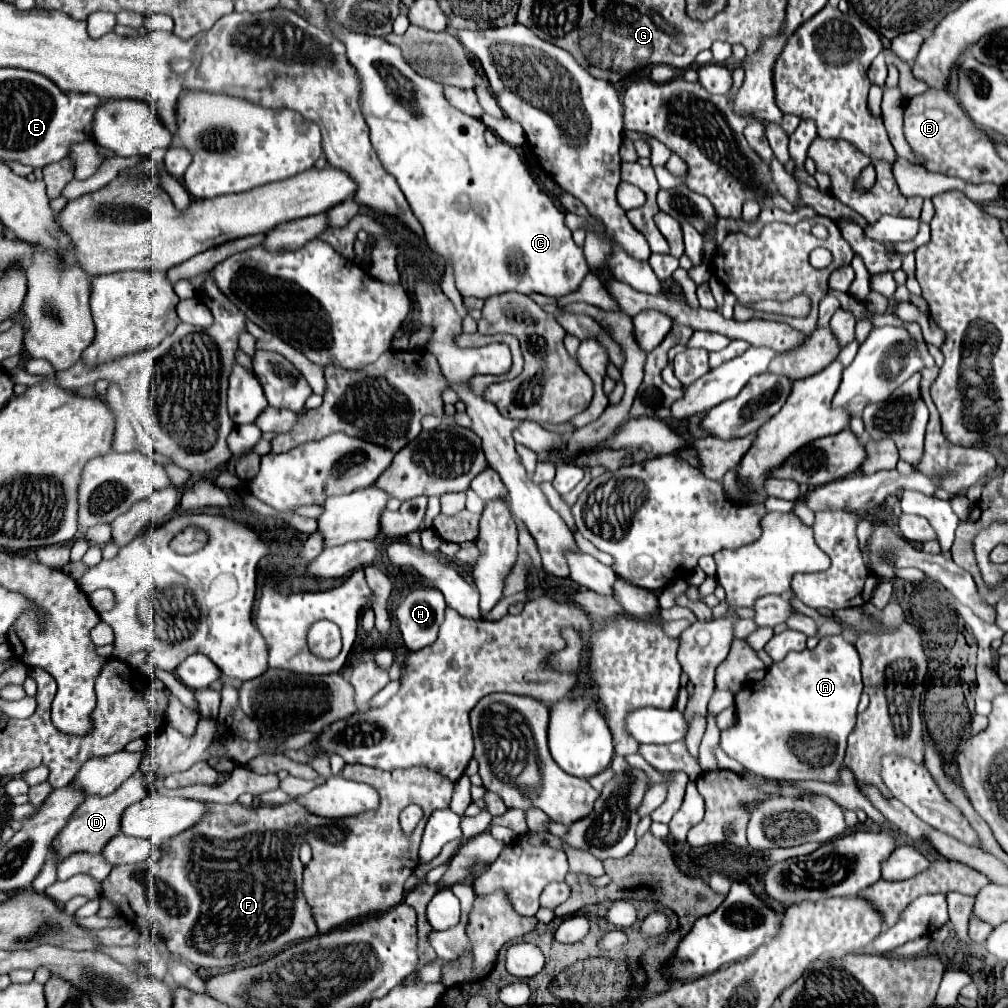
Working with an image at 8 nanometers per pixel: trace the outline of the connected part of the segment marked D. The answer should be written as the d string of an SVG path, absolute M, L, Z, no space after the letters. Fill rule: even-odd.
M137 772L133 778L125 780L113 794L107 796L89 796L69 818L65 830L53 840L53 848L57 850L59 858L63 860L65 856L77 852L77 850L87 850L87 852L101 852L111 838L121 834L121 816L123 812L135 804L141 802L149 794L149 782L145 780L143 772Z

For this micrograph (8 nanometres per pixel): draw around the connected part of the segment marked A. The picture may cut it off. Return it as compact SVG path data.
M827 636L813 650L789 652L781 662L767 668L761 682L747 682L735 694L737 720L721 732L721 748L749 772L763 778L785 780L819 780L839 784L839 772L845 758L847 736L855 726L857 704L863 692L861 660L847 636Z

